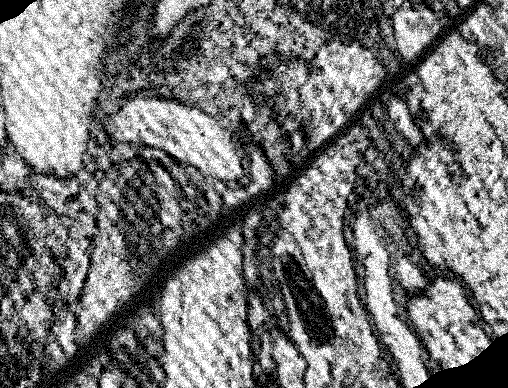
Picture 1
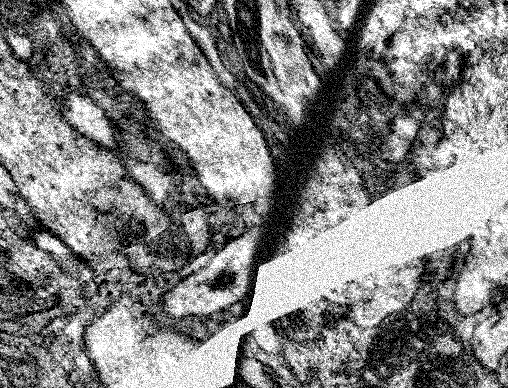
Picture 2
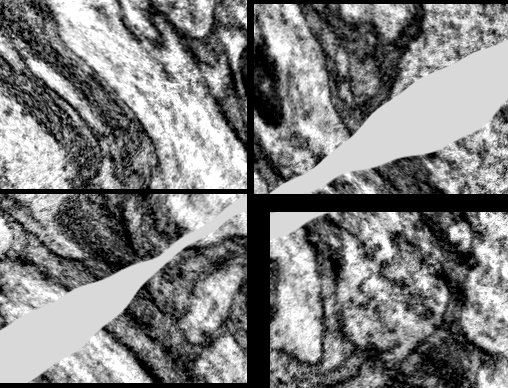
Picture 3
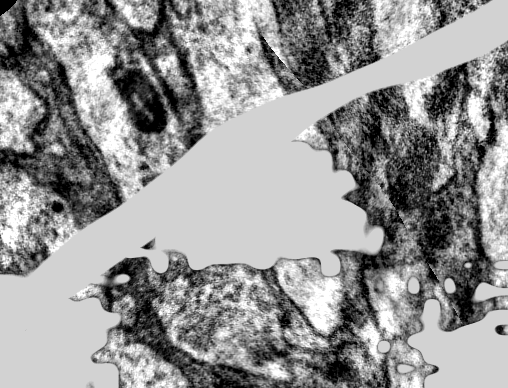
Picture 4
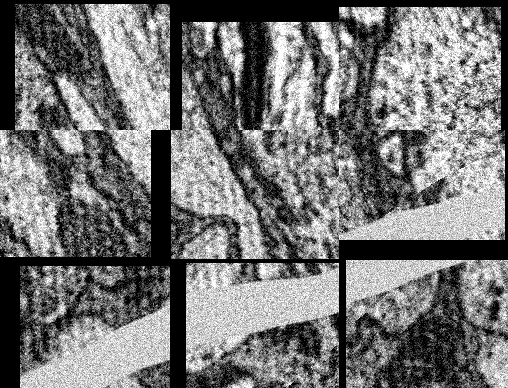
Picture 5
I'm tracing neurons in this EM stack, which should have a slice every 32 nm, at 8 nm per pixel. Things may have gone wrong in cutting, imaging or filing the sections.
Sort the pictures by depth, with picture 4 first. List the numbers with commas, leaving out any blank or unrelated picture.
4, 3, 5, 1, 2

